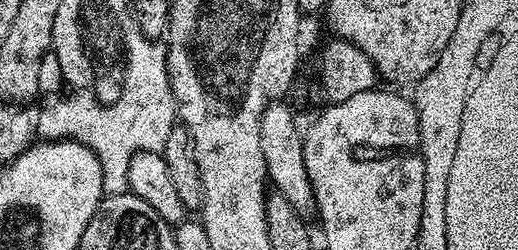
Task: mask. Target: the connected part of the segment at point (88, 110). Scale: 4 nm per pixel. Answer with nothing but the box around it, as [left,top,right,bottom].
[37,52,146,168]

